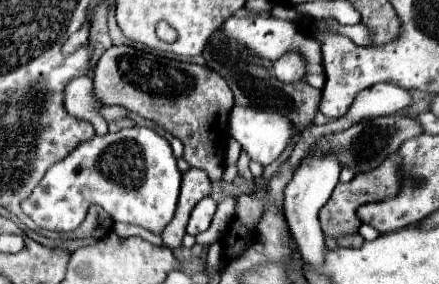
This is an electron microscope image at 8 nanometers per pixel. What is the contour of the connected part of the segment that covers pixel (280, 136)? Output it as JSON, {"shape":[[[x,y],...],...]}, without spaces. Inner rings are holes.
{"shape":[[[234,104],[230,108],[228,132],[232,138],[236,138],[240,142],[240,146],[248,152],[248,156],[252,160],[260,162],[262,166],[272,164],[286,150],[286,146],[290,144],[290,140],[294,136],[292,122],[284,114],[278,114],[272,110],[258,110],[252,106],[240,106],[240,104]]]}

